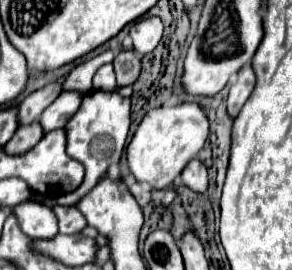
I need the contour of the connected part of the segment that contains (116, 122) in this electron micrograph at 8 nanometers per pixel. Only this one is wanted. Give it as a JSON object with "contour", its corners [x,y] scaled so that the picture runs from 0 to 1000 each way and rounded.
{"contour":[[[305,333],[284,356],[284,378],[277,378],[271,407],[257,415],[257,430],[243,430],[243,444],[223,459],[229,570],[291,615],[291,667],[284,667],[277,696],[257,711],[236,711],[236,719],[209,719],[192,733],[116,722],[99,741],[178,770],[192,759],[250,763],[277,726],[291,726],[366,630],[380,630],[387,615],[408,607],[421,541],[428,541],[428,519],[442,496],[442,467],[449,467],[442,422],[449,422],[449,370],[442,363],[421,363],[401,341]]]}

